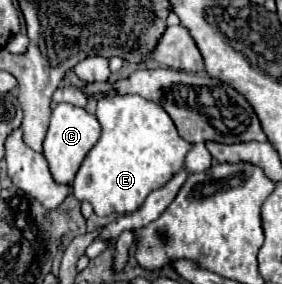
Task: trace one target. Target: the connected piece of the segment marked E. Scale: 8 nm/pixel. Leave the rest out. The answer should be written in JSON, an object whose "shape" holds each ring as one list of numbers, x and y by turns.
{"shape":[[140,95,100,99,96,119,102,135,74,179,74,195,78,201,88,201,96,215,132,213,144,203,150,191,164,187,184,167,184,157,192,145,178,137,164,109,158,109,154,101]]}

